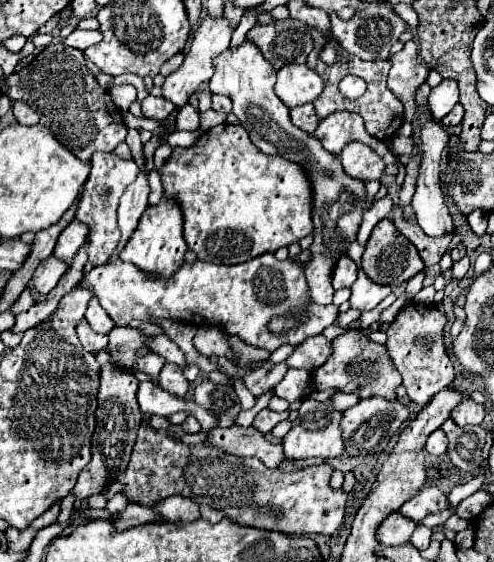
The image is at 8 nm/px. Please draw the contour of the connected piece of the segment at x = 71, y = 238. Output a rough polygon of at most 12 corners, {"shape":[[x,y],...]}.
{"shape":[[80,220],[60,234],[54,256],[72,264],[74,252],[88,236]]}

